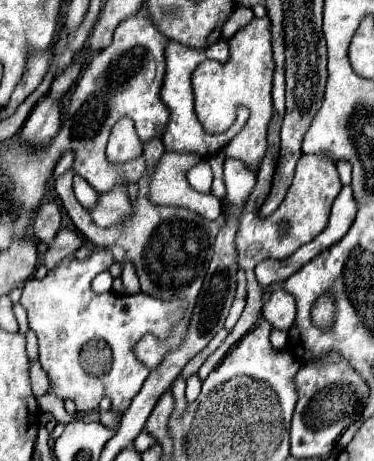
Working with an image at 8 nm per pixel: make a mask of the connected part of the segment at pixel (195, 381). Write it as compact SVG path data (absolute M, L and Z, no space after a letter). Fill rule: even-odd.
M197 375L191 376L186 381L186 400L188 403L192 403L197 399L201 391L202 381Z

